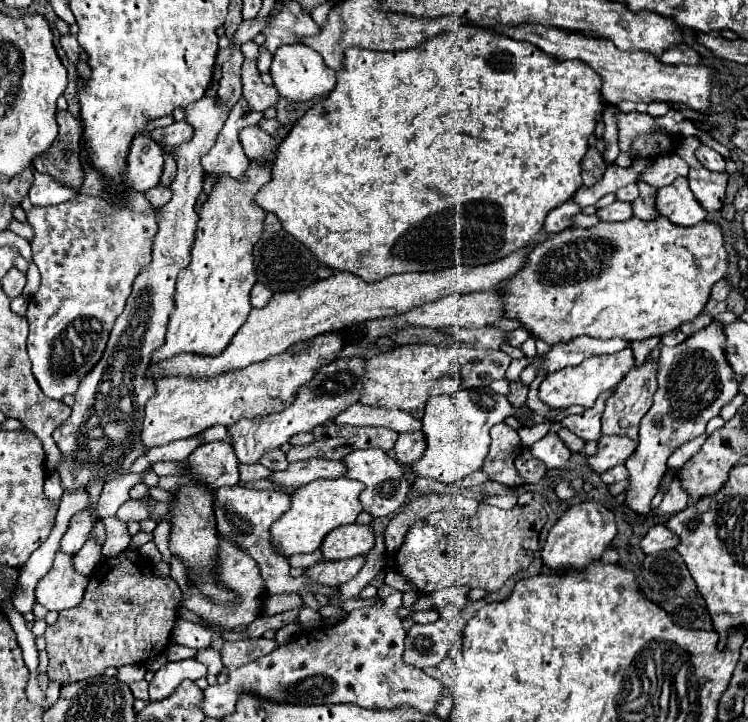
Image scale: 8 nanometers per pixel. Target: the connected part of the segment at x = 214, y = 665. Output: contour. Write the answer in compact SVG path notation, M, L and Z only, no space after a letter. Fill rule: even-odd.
M202 649L196 659L200 659L206 667L208 667L208 673L212 675L218 675L222 671L222 661L220 661L220 651L214 651L214 649Z

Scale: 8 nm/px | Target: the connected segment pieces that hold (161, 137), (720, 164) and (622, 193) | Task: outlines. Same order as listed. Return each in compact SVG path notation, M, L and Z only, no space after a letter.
M178 121L178 123L172 123L168 127L162 127L162 129L154 129L150 133L150 137L154 141L162 141L166 145L182 145L186 141L190 141L194 135L194 129L192 125L188 125L186 121Z
M704 143L696 149L696 159L698 159L706 169L710 169L710 171L724 171L724 169L726 169L724 157L722 157L720 153L716 153L712 147L704 145Z
M636 183L626 185L626 187L620 187L620 189L616 191L616 197L618 197L620 201L628 201L628 203L634 201L636 195L638 195L638 187L636 187Z

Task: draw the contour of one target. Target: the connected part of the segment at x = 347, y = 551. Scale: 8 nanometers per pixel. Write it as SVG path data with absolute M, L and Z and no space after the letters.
M350 523L344 527L336 527L332 533L326 535L326 539L322 541L322 555L324 561L366 555L374 547L374 541L376 537L372 525Z

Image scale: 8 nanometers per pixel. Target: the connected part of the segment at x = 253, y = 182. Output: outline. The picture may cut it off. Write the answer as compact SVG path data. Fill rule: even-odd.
M250 163L248 169L248 181L232 181L230 177L220 177L218 183L214 185L212 195L208 201L202 205L200 211L200 221L196 229L196 241L190 251L190 265L180 273L178 283L176 283L176 309L170 315L168 331L166 331L166 343L158 351L152 353L150 365L158 365L166 359L172 359L180 353L194 353L200 357L216 357L220 355L236 331L244 325L252 305L250 305L250 291L256 283L256 273L254 273L254 257L252 257L252 247L262 235L262 221L264 221L264 211L262 207L256 205L254 197L270 181L270 167L262 167L258 163Z

